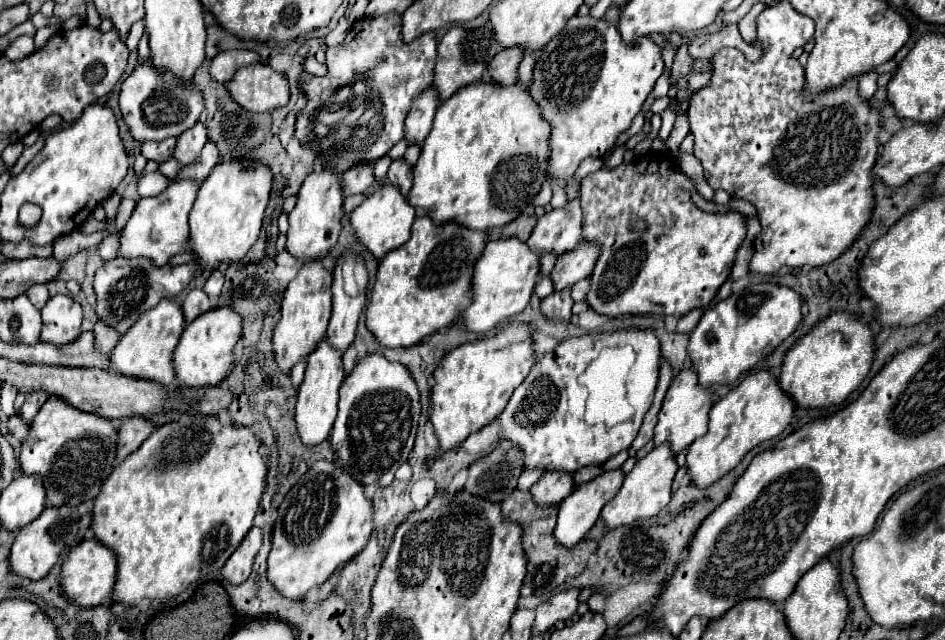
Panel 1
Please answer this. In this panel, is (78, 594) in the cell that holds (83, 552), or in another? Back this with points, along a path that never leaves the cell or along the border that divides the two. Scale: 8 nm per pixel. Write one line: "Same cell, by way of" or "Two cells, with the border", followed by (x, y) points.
Same cell, by way of (75, 563)

